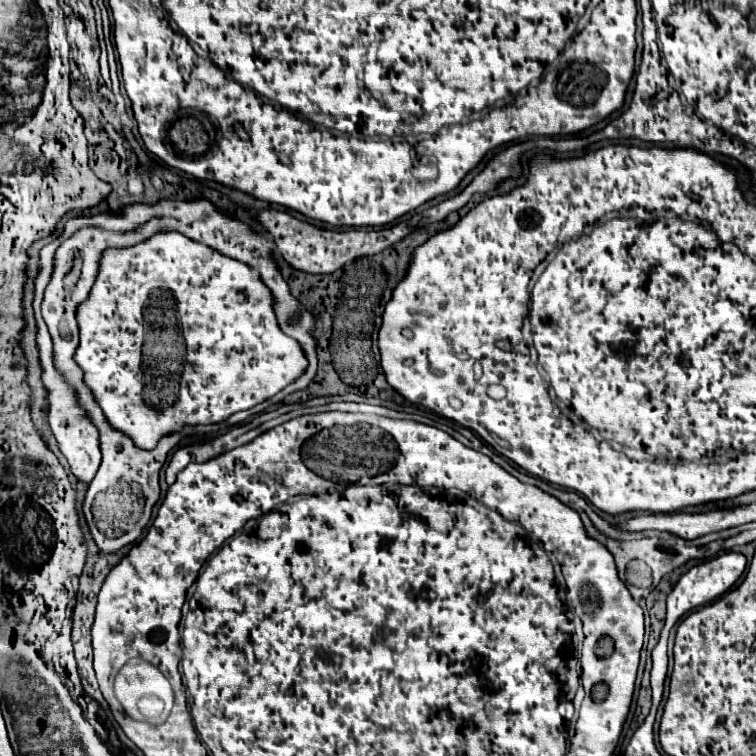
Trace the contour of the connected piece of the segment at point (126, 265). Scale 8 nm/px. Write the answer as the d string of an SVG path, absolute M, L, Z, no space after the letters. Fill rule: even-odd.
M156 234L150 240L146 240L144 244L138 244L134 248L124 248L124 250L106 250L106 254L102 254L102 268L100 274L96 278L94 290L90 292L90 298L78 308L78 326L80 326L80 346L76 350L76 362L80 368L84 368L84 382L90 386L96 402L100 404L100 408L104 410L108 422L116 428L122 430L124 434L128 434L134 444L138 448L144 450L152 450L158 444L158 438L162 438L162 434L174 432L178 428L182 428L184 424L216 424L226 420L228 416L232 416L234 412L240 410L248 410L260 402L264 402L266 398L274 396L276 392L280 392L286 384L294 382L294 378L298 378L302 374L302 370L306 370L306 358L298 346L298 342L294 342L294 338L286 336L278 324L276 324L276 316L272 310L272 294L268 294L266 286L262 284L262 280L258 278L258 274L254 274L254 270L250 270L248 266L242 266L242 262L234 262L230 258L222 258L220 254L214 254L214 250L210 250L208 246L202 246L198 242L190 242L188 238L182 238L182 234ZM204 292L212 292L212 304L208 304L208 308L204 308L206 304L202 302ZM200 356L206 356L206 362L200 362ZM204 364L208 366L208 370L198 376L198 366Z

